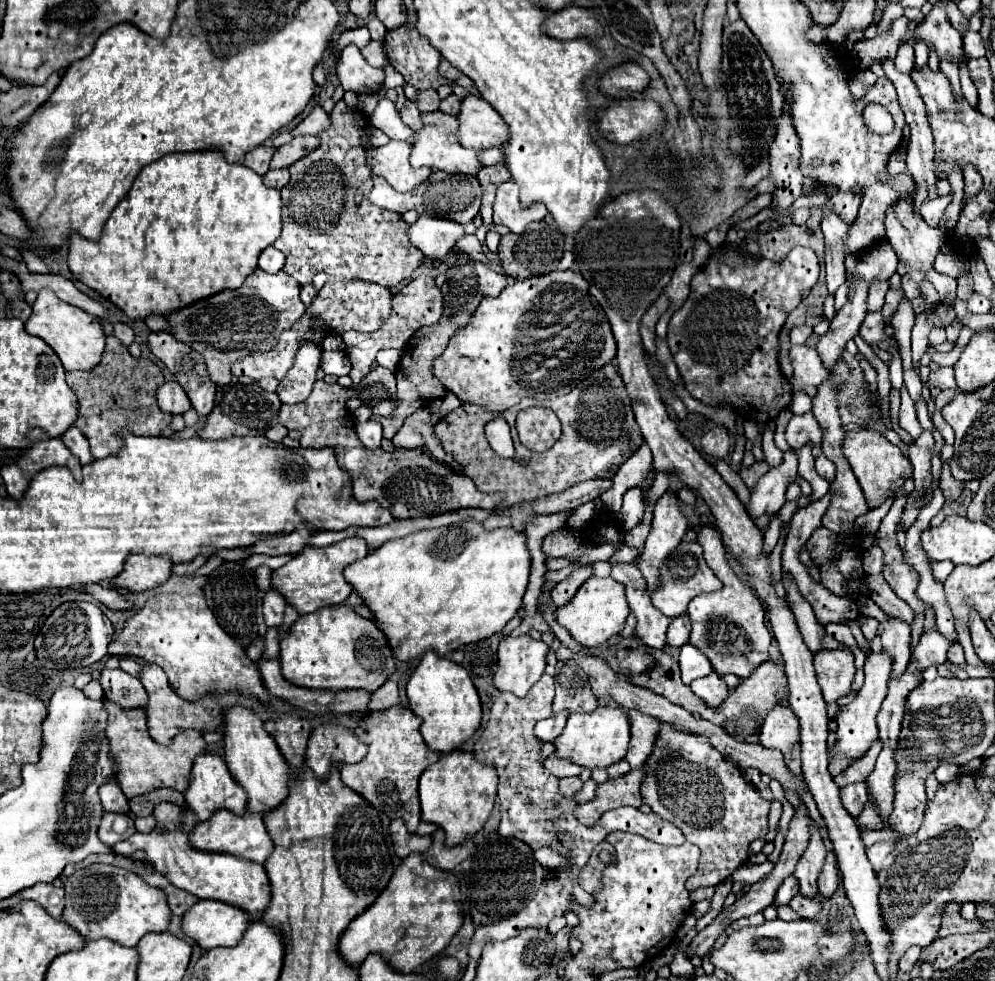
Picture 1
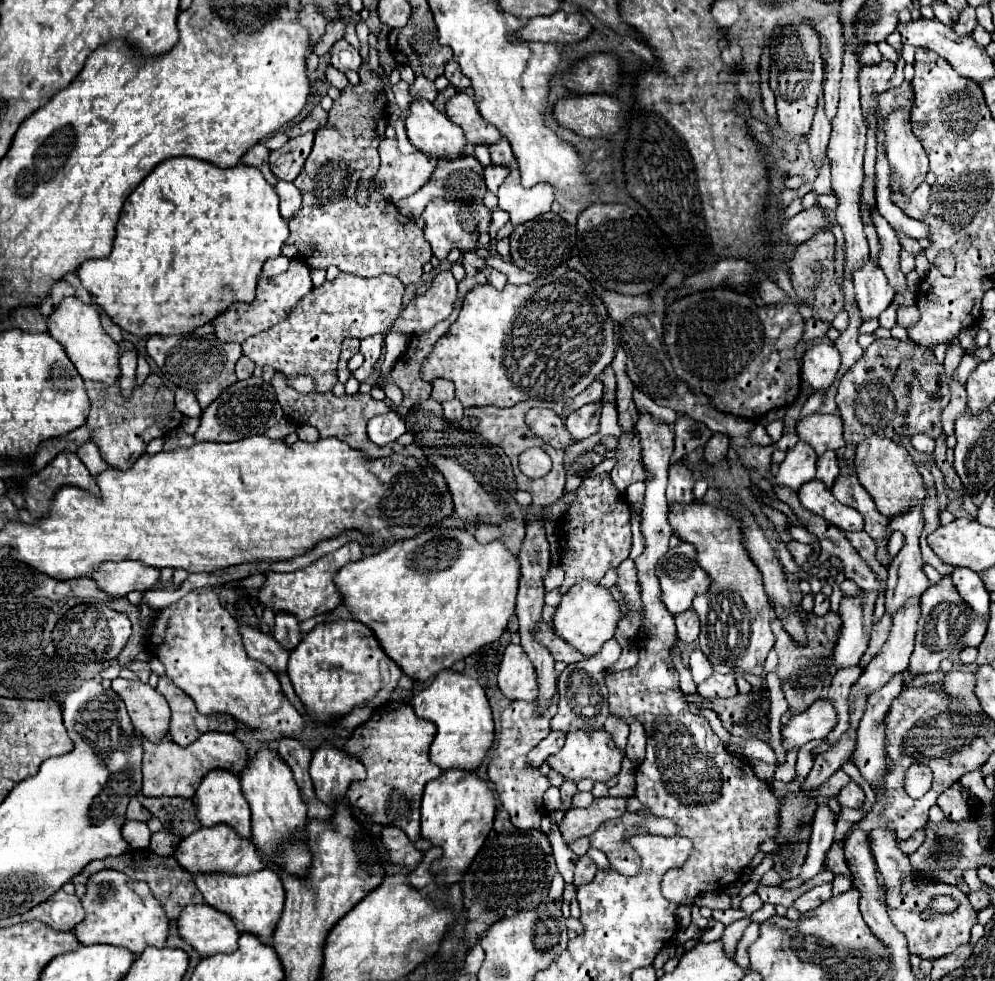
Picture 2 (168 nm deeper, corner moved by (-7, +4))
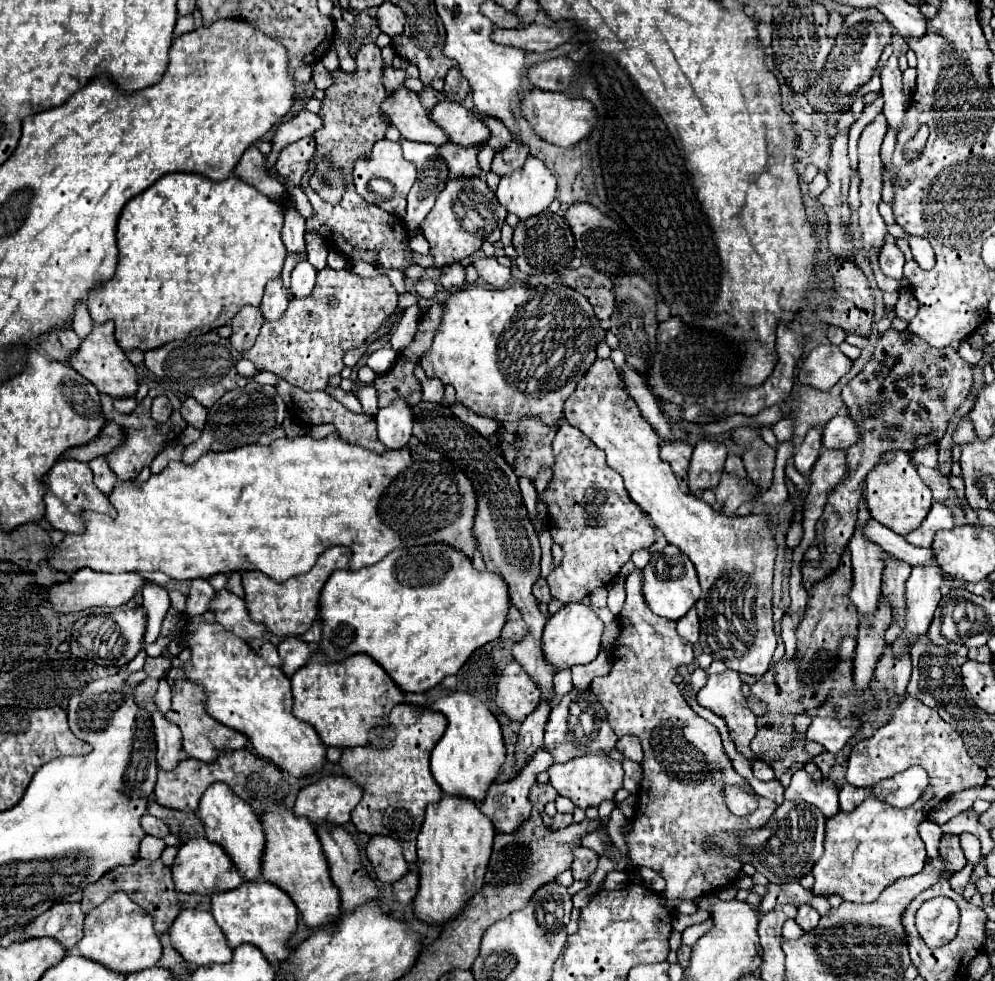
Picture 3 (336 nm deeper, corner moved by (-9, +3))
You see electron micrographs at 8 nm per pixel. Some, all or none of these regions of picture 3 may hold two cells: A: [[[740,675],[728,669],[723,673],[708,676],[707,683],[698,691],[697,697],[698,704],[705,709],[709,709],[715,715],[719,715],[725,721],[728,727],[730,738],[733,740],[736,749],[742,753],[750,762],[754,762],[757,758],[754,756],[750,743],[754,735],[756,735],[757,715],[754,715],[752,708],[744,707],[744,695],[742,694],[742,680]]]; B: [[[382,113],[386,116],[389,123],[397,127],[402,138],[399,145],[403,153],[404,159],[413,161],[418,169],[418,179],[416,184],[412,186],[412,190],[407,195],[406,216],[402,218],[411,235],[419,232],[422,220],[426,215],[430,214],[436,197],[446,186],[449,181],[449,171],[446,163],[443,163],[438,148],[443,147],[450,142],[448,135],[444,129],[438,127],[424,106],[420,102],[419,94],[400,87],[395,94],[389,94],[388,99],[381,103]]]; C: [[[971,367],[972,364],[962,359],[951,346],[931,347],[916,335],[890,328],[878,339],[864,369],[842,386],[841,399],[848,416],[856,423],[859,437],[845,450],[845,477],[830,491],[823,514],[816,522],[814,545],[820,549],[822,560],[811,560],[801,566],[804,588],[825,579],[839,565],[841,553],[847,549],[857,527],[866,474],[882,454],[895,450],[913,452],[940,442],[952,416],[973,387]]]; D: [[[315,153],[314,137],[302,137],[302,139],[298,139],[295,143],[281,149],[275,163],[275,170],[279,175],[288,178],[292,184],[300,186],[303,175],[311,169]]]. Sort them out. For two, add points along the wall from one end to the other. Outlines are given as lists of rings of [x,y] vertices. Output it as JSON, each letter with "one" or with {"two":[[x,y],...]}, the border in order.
{"A":"one","B":{"two":[[402,138],[427,142],[433,144],[437,149]]},"C":"one","D":"one"}

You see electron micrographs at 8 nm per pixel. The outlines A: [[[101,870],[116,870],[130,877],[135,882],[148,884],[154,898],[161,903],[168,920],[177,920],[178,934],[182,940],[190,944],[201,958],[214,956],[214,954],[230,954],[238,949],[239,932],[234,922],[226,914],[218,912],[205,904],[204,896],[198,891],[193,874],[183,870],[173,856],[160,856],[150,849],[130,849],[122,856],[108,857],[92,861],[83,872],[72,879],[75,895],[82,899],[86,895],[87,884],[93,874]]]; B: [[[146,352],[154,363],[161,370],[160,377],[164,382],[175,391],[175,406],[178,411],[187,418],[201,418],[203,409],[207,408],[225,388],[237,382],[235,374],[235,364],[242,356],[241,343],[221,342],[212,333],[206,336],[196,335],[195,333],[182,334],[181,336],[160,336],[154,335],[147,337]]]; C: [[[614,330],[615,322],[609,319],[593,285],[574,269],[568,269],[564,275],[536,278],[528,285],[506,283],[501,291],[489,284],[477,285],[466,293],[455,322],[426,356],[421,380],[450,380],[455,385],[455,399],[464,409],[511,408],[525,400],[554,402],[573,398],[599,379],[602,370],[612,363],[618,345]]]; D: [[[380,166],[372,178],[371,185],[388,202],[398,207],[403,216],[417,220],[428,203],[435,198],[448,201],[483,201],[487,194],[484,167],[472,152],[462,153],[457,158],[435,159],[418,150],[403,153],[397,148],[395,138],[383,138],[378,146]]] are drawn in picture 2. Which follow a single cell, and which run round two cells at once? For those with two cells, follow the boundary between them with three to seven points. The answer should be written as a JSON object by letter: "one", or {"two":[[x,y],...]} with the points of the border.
{"A":{"two":[[204,903],[189,903],[181,910],[177,919]]},"B":{"two":[[174,390],[177,387],[189,389],[202,409]]},"C":"one","D":{"two":[[437,159],[429,179],[413,193],[402,197],[396,204]]}}

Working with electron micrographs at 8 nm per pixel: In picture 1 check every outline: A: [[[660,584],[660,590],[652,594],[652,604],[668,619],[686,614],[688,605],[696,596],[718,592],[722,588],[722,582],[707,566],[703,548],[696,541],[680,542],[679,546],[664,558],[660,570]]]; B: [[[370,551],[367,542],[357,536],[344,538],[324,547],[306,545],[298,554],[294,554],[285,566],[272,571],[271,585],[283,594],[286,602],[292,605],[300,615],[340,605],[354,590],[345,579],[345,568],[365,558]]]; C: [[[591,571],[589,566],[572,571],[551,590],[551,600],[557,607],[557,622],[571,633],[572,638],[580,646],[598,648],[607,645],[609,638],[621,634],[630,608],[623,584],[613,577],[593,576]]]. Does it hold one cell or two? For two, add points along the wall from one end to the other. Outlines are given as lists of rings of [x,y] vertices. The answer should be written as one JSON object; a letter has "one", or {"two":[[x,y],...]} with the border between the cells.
{"A":"one","B":"one","C":{"two":[[592,575],[576,590],[568,602],[557,609]]}}

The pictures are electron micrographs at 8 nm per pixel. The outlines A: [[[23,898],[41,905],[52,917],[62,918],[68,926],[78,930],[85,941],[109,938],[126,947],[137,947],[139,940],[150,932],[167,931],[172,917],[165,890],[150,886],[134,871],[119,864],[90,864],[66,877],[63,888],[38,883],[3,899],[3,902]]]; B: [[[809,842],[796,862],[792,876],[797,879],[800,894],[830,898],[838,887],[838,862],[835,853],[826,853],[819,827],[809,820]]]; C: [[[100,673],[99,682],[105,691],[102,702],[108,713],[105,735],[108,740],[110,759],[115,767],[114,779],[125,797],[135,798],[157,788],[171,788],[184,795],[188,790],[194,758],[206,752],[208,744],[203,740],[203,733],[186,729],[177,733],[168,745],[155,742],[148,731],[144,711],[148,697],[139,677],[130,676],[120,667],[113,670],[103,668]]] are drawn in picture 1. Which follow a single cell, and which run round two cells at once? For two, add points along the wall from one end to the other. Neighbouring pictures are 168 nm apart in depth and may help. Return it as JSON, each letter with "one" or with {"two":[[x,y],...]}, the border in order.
{"A":{"two":[[63,888],[63,903],[62,917]]},"B":{"two":[[826,853],[817,875],[819,894]]},"C":{"two":[[105,697],[109,697],[128,708],[144,708]]}}

